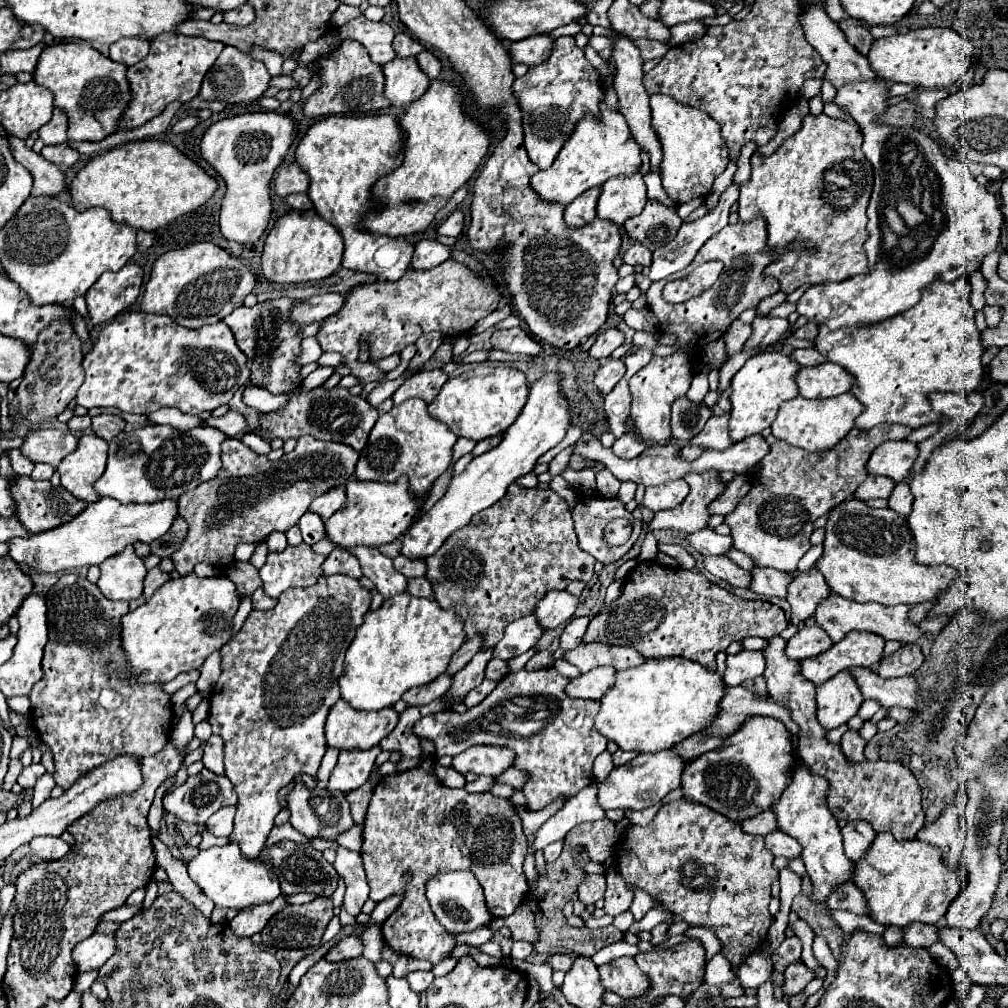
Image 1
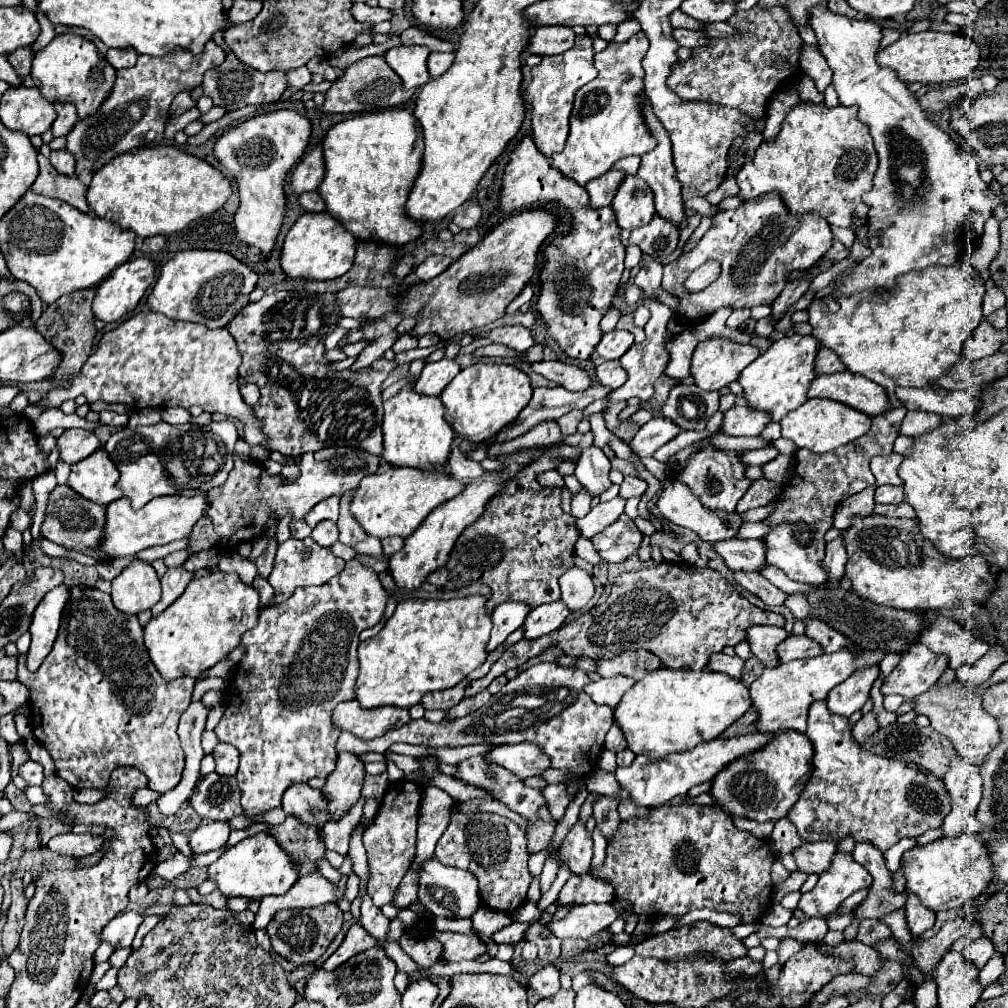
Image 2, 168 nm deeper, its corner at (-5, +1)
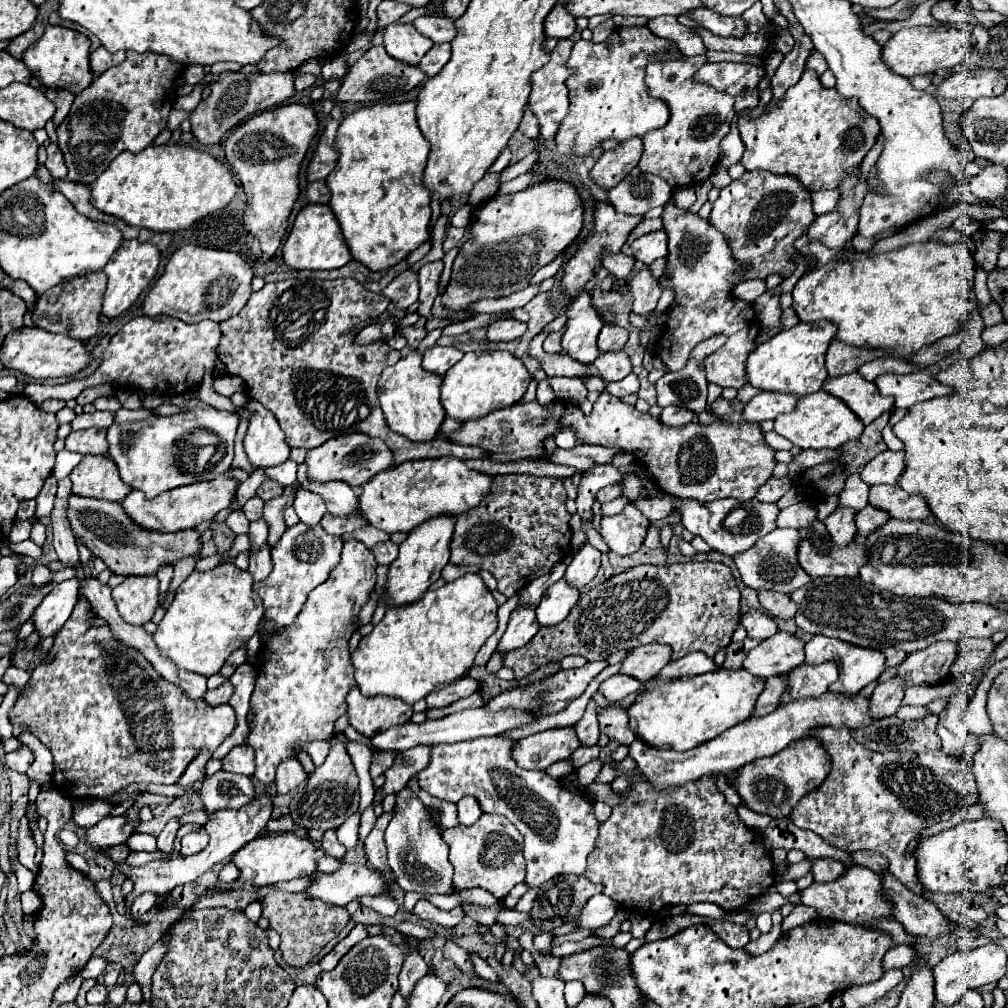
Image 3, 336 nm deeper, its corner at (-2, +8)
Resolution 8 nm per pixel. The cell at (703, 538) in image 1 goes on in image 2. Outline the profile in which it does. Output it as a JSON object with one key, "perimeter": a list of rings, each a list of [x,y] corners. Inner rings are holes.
{"perimeter":[[[730,538],[728,542],[714,542],[712,546],[730,570],[758,572],[760,566],[766,562],[764,558],[766,546],[762,540]]]}

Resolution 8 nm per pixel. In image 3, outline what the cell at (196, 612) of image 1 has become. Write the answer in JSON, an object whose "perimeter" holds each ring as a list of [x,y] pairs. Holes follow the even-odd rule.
{"perimeter":[[[223,563],[207,573],[193,571],[177,589],[173,603],[153,635],[159,653],[191,673],[205,677],[215,675],[225,665],[227,657],[239,647],[245,647],[257,633],[263,607],[251,587],[253,577],[249,571],[237,569],[233,563]]]}

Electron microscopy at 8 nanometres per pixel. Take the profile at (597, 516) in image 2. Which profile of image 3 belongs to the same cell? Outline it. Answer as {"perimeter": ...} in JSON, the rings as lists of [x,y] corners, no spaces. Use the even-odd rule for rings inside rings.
{"perimeter":[[[617,497],[615,501],[601,505],[601,511],[603,511],[603,515],[617,515],[617,513],[623,511],[625,505],[627,505],[627,499],[625,497]]]}

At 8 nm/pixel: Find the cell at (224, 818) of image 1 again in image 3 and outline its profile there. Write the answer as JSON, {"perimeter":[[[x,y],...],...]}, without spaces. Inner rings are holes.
{"perimeter":[[[201,829],[201,831],[197,831],[197,833],[185,835],[185,837],[181,839],[181,851],[179,851],[179,855],[181,855],[181,857],[195,855],[197,851],[203,851],[203,849],[205,849],[207,841],[209,841],[209,837],[207,837],[205,829]]]}

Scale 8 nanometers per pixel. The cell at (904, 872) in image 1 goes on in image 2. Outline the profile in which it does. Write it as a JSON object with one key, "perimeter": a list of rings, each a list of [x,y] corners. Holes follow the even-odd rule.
{"perimeter":[[[962,834],[958,838],[940,838],[926,846],[916,846],[904,852],[902,872],[906,878],[904,894],[916,894],[932,912],[962,908],[968,900],[980,896],[992,878],[988,850],[976,834]]]}

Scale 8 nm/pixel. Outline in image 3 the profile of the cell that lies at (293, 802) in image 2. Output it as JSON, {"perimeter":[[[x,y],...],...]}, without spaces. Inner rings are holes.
{"perimeter":[[[285,759],[285,763],[279,763],[277,767],[277,793],[285,795],[293,789],[297,789],[301,783],[305,783],[307,773],[303,771],[301,763],[297,759]]]}

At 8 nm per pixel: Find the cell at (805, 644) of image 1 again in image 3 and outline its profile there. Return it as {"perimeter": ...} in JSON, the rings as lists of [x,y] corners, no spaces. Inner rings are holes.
{"perimeter":[[[775,633],[773,637],[761,641],[749,655],[743,659],[743,669],[757,677],[787,675],[793,667],[799,667],[805,659],[805,643],[791,633]]]}

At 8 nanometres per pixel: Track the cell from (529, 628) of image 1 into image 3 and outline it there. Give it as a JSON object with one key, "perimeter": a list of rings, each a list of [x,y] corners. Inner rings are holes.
{"perimeter":[[[559,579],[557,583],[553,583],[553,587],[549,587],[549,591],[545,591],[545,595],[541,597],[541,603],[537,605],[537,621],[539,625],[555,625],[561,623],[571,607],[579,601],[579,589],[577,587],[569,587],[567,579]]]}

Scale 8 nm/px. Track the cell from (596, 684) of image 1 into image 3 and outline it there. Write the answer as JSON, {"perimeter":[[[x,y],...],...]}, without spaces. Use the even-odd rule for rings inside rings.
{"perimeter":[[[613,675],[609,679],[605,679],[599,685],[599,693],[607,699],[607,701],[615,701],[615,699],[623,699],[629,693],[635,693],[641,687],[641,683],[629,675]]]}

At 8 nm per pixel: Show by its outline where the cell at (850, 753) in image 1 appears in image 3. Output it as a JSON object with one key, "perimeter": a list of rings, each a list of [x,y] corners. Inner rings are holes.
{"perimeter":[[[893,677],[885,683],[879,683],[877,689],[871,695],[871,713],[873,719],[883,719],[895,715],[895,711],[901,707],[903,695],[905,695],[905,681],[899,677]]]}

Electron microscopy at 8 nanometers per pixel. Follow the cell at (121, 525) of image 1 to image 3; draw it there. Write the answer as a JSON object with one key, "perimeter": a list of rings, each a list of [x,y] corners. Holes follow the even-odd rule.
{"perimeter":[[[225,473],[213,481],[177,487],[177,489],[165,491],[153,499],[147,499],[145,495],[141,495],[141,491],[131,491],[123,501],[123,509],[143,529],[173,533],[173,531],[193,529],[201,523],[209,523],[221,509],[227,509],[231,505],[231,501],[235,499],[237,487],[239,487],[239,481],[235,481],[229,473]]]}

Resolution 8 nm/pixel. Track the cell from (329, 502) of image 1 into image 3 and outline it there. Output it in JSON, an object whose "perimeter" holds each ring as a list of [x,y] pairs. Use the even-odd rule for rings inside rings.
{"perimeter":[[[305,489],[297,491],[293,509],[299,515],[301,523],[305,523],[305,525],[317,525],[323,519],[323,515],[327,513],[323,499],[319,499],[315,493],[305,491]]]}

